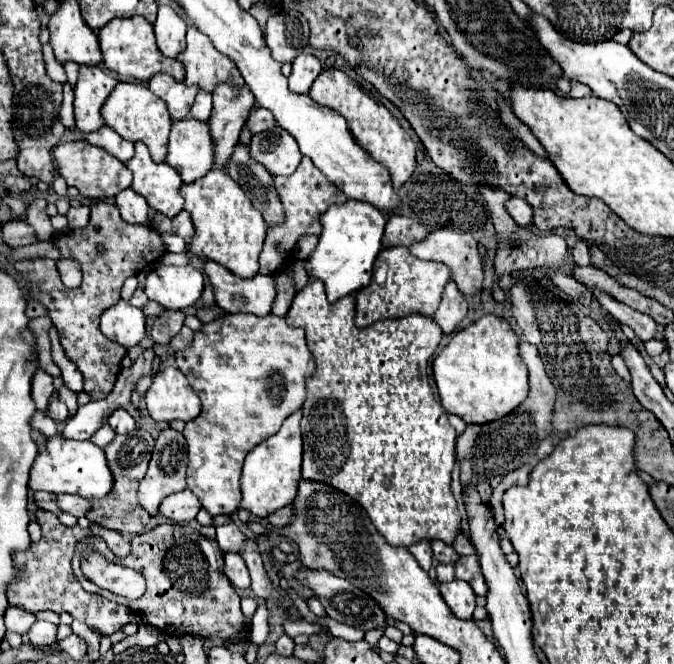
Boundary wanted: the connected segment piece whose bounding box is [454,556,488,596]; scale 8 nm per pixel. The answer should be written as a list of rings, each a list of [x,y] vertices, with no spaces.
[[[462,556],[456,566],[454,566],[454,572],[456,572],[456,580],[464,580],[472,586],[474,594],[476,596],[486,596],[488,588],[486,588],[486,582],[484,582],[484,576],[480,572],[480,564],[478,564],[478,556]]]

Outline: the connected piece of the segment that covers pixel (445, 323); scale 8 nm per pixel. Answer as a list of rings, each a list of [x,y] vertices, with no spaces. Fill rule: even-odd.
[[[448,282],[444,288],[444,294],[442,294],[440,308],[434,314],[434,320],[442,328],[444,334],[450,334],[450,332],[454,332],[458,322],[466,316],[466,310],[468,308],[466,308],[464,296],[460,294],[460,290],[456,288],[454,282]]]

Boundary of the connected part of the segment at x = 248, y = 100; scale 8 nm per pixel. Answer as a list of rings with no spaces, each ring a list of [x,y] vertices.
[[[220,84],[214,92],[214,108],[208,120],[212,142],[216,148],[214,166],[226,170],[226,164],[238,144],[240,130],[254,106],[252,92],[244,88],[232,88],[230,84]]]

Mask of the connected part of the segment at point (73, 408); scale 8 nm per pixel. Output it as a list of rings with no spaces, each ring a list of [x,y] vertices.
[[[62,386],[62,388],[58,390],[58,398],[66,404],[69,417],[74,416],[78,410],[78,404],[76,404],[76,394],[74,394],[72,390],[68,390],[66,386]]]

